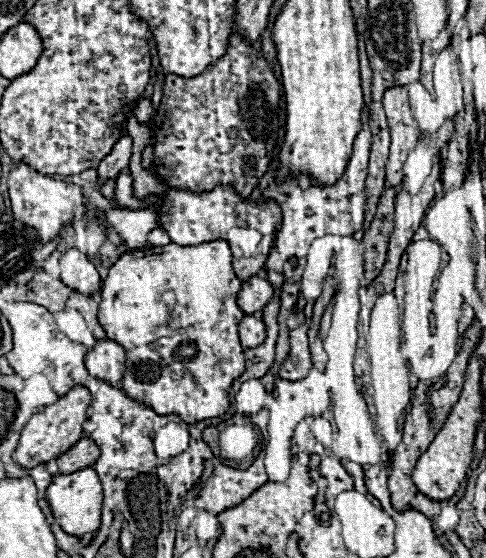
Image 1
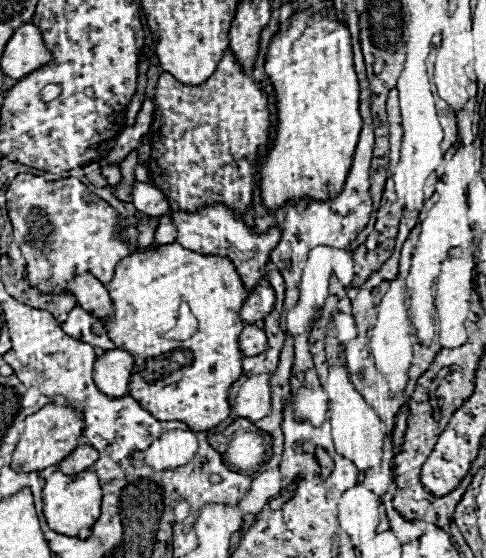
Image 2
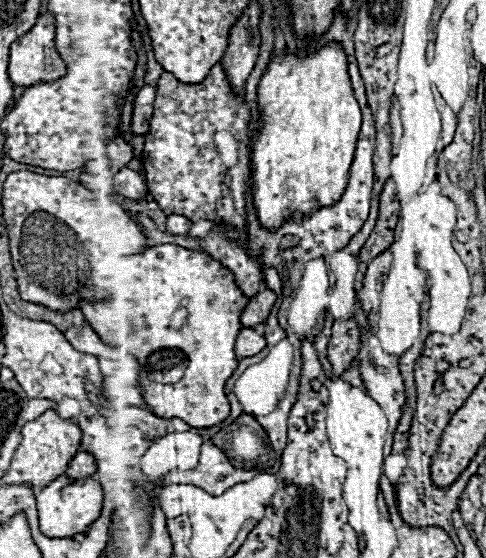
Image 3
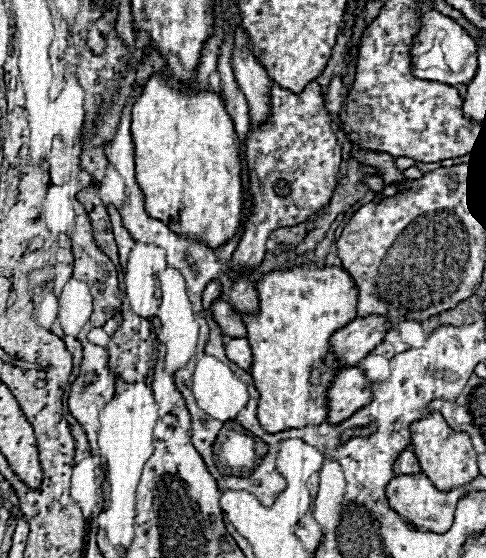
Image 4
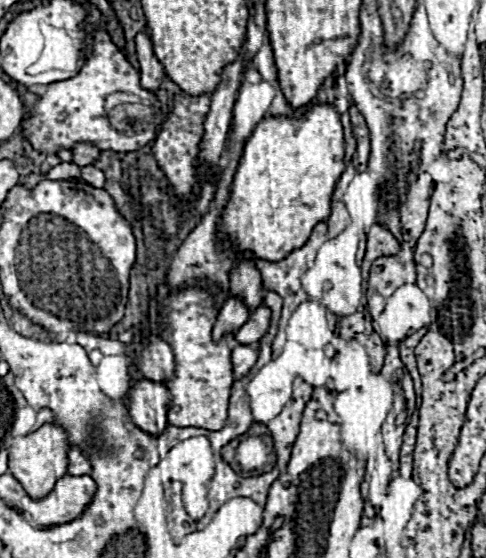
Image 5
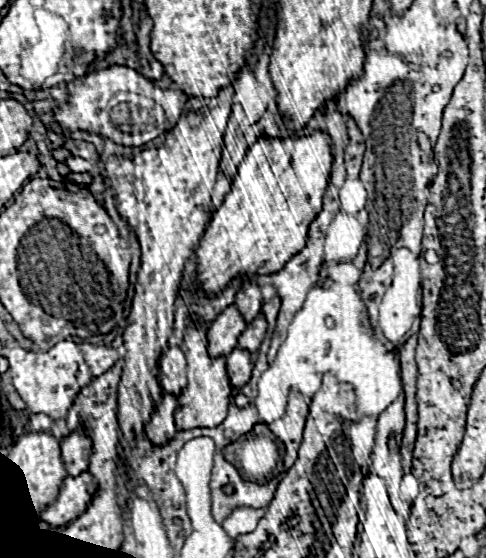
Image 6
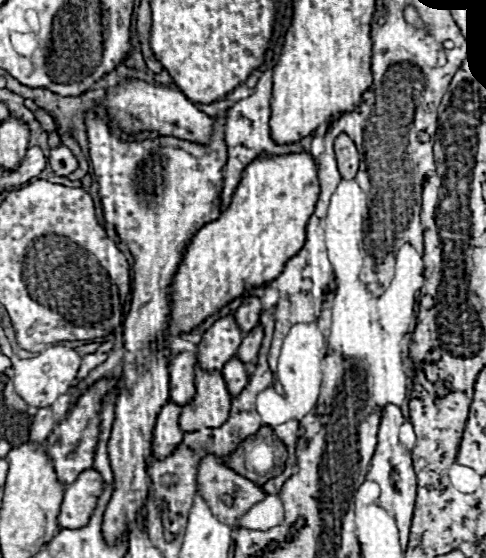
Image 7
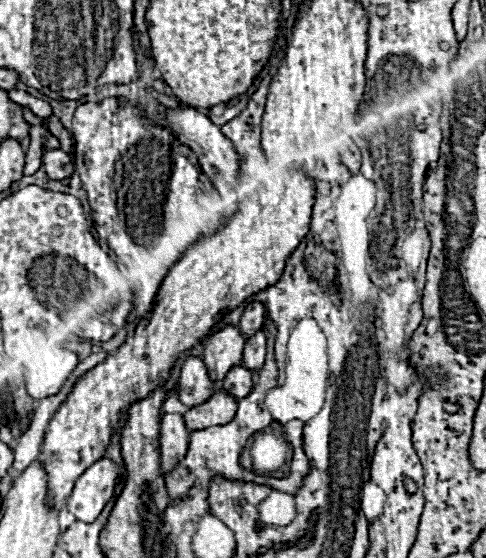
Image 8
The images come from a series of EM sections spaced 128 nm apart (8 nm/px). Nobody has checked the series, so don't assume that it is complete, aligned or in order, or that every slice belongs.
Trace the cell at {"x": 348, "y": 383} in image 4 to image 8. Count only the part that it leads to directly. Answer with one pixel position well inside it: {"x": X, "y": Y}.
{"x": 175, "y": 436}

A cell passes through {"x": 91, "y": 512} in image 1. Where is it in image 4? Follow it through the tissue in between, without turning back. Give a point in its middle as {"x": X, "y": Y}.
{"x": 412, "y": 497}

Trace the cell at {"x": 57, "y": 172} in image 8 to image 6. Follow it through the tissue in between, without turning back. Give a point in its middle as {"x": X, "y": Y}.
{"x": 77, "y": 165}

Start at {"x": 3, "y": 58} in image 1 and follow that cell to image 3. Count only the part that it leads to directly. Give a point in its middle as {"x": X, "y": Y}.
{"x": 28, "y": 61}

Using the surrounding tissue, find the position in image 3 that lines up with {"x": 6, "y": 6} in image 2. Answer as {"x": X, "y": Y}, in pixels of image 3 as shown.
{"x": 7, "y": 11}

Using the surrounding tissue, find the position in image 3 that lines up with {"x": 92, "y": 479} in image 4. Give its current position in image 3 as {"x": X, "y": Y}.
{"x": 392, "y": 474}

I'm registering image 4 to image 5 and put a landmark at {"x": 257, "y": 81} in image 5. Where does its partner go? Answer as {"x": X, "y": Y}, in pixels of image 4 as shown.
{"x": 228, "y": 81}

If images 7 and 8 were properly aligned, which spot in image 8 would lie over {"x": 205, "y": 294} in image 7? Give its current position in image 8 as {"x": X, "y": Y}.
{"x": 211, "y": 290}

